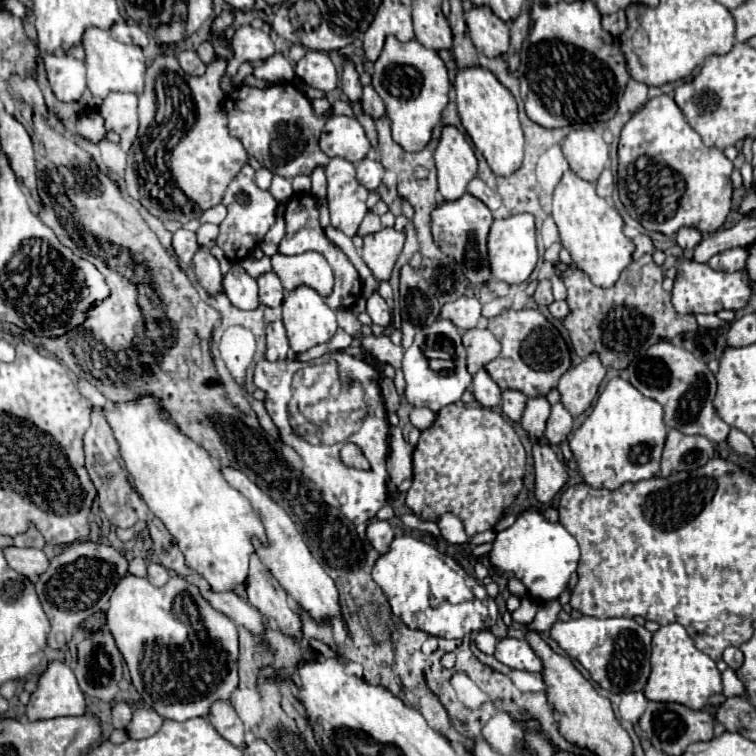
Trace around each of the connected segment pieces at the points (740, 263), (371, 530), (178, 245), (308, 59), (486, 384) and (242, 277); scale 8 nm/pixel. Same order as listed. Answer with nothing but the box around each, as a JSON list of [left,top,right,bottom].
[[707,248,747,272],[367,518,393,554],[173,228,199,264],[293,50,337,92],[471,370,501,408],[223,264,259,310]]

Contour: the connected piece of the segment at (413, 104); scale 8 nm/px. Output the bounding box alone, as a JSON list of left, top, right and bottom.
[373,36,449,152]

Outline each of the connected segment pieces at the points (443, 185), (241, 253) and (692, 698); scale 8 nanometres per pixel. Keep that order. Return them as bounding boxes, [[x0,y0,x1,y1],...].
[[435,126,477,200],[217,164,277,262],[643,624,721,710]]

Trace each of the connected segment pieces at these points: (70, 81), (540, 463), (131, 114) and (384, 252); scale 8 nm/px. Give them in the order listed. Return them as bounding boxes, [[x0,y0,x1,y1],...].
[[43,52,85,102],[533,442,567,504],[101,92,137,150],[361,228,405,282]]

